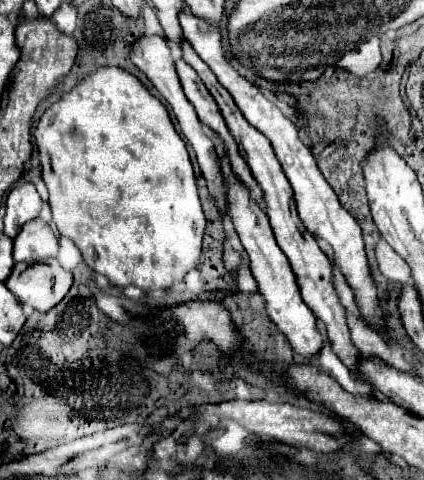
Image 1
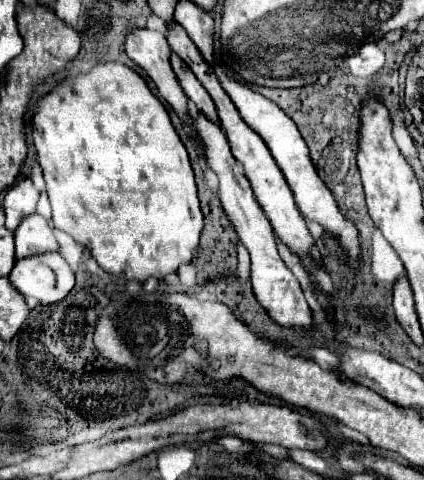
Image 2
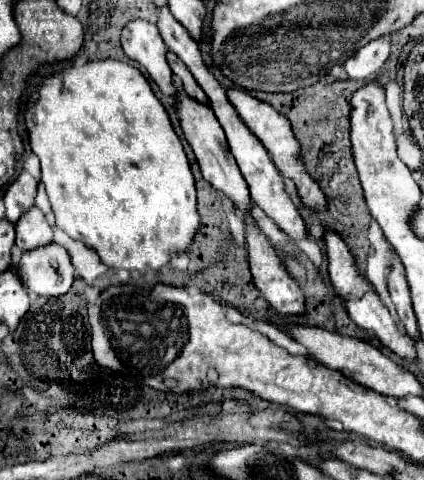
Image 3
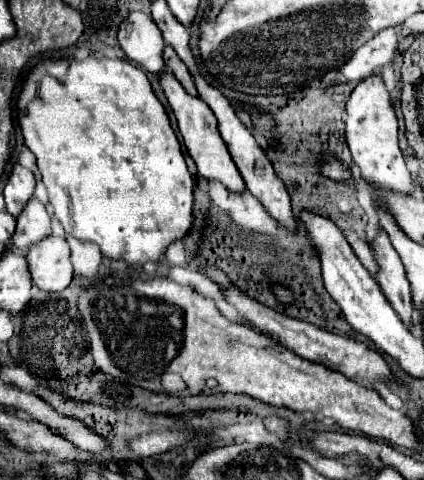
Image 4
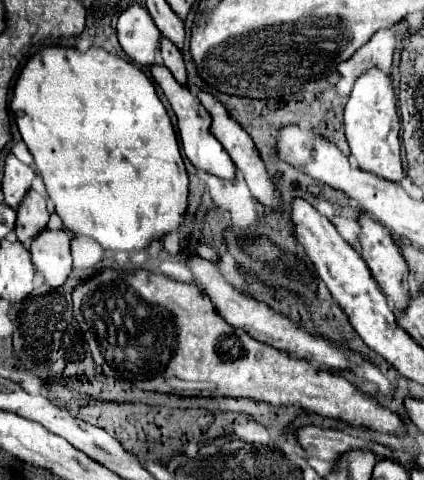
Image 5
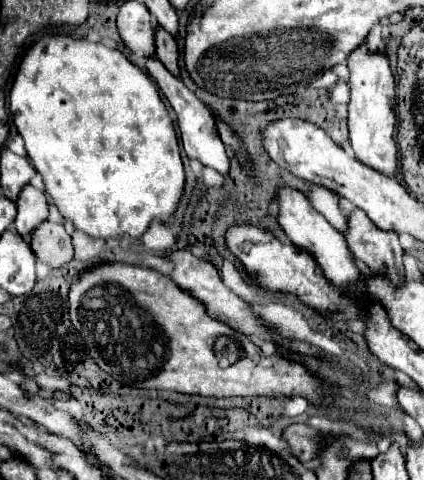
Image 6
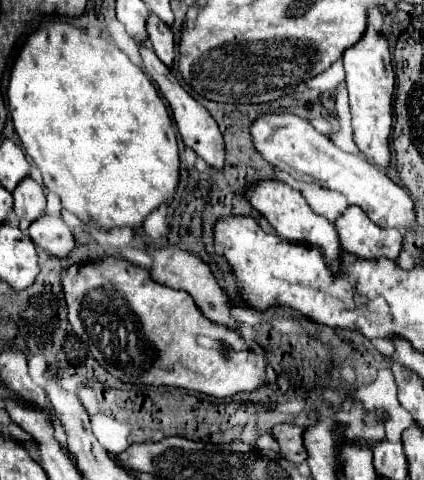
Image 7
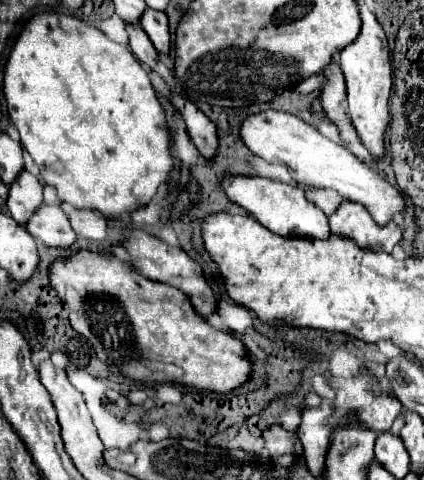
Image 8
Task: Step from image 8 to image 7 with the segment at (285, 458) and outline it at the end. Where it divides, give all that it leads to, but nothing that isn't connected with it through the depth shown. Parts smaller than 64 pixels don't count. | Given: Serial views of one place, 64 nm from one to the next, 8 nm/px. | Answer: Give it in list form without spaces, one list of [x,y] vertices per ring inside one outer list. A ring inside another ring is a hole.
[[[296,424],[274,426],[274,438],[280,444],[280,454],[294,464],[302,464],[308,458],[302,434],[304,434],[304,428]]]

